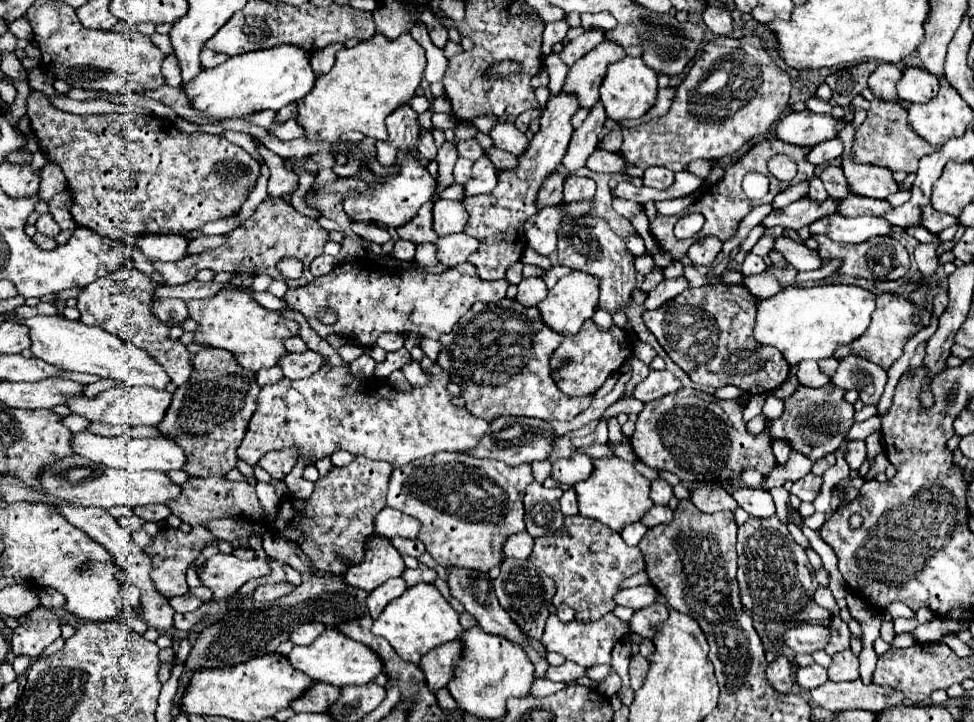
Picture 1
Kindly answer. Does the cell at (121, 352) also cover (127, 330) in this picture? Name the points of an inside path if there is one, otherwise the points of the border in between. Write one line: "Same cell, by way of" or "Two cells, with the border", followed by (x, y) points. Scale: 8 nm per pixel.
Two cells, with the border (88, 325), (101, 327), (101, 329), (117, 335), (124, 342), (147, 350), (148, 354), (151, 354), (152, 358), (155, 358), (156, 362), (160, 363)

